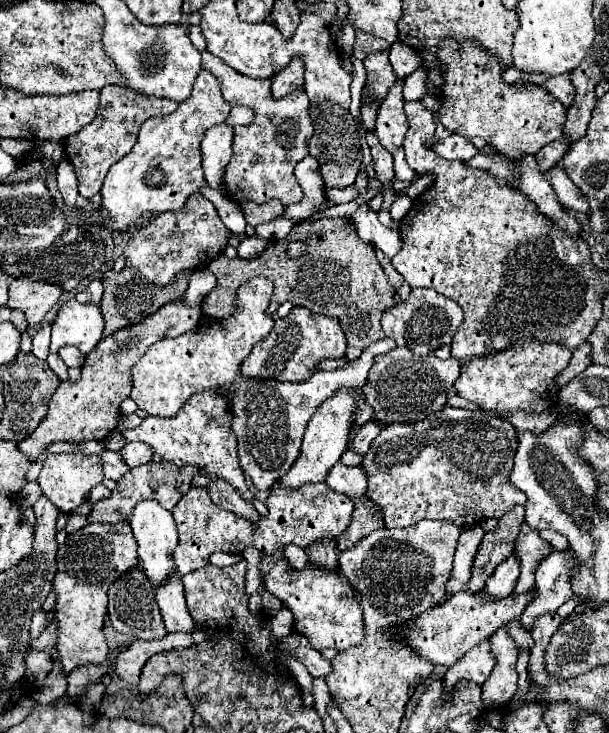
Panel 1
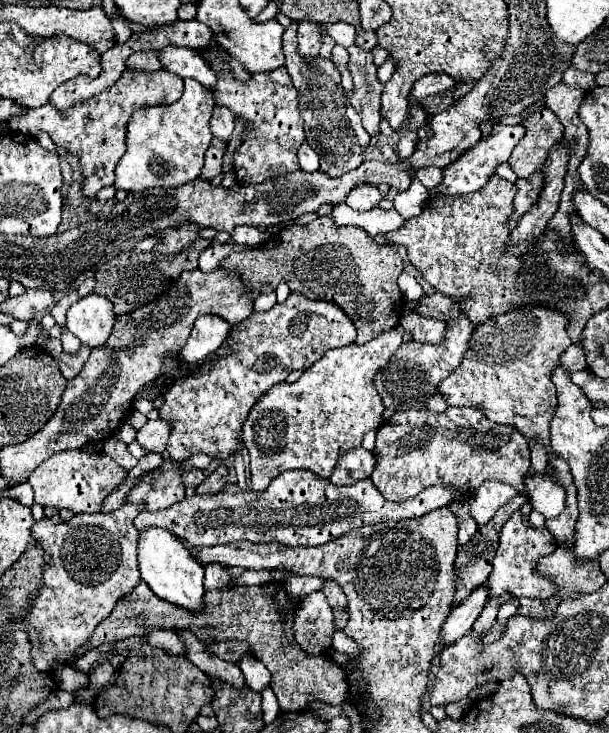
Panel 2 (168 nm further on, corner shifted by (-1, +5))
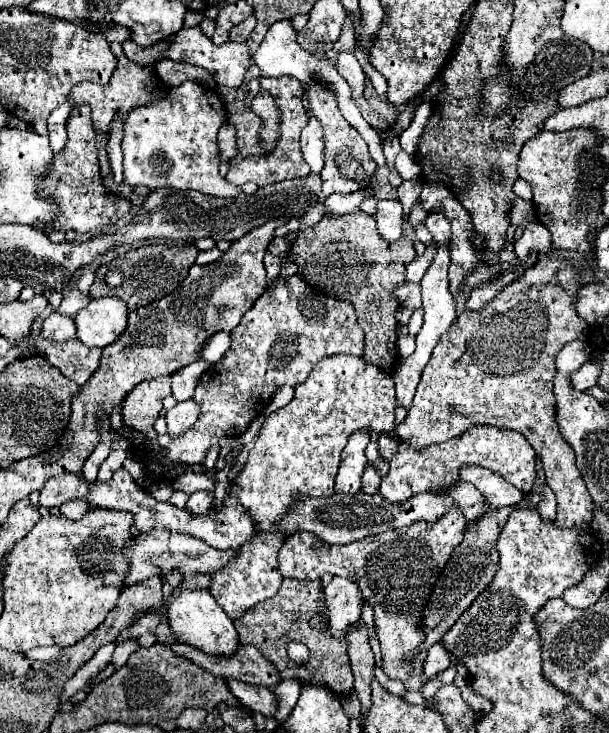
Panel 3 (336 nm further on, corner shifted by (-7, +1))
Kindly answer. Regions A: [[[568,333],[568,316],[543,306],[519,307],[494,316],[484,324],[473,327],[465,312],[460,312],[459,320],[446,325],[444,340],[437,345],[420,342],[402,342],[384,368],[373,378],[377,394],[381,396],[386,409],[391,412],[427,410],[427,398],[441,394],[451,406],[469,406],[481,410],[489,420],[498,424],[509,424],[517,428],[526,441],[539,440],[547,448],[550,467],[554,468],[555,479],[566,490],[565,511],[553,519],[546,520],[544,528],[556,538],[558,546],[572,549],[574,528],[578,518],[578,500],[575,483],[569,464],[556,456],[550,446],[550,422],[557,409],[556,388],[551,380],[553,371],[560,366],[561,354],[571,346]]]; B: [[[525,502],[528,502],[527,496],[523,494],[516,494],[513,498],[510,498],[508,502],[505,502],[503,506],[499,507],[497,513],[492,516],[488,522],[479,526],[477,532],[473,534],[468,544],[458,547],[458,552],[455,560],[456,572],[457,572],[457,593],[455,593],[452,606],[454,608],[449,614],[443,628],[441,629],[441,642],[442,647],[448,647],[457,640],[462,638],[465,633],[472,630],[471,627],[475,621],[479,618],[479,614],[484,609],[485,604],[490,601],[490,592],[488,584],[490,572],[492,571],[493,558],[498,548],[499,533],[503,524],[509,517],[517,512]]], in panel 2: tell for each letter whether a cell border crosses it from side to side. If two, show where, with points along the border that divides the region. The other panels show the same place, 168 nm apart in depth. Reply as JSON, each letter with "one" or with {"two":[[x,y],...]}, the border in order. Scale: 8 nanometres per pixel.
{"A":{"two":[[474,327],[460,363],[437,385],[437,389],[440,392]]},"B":{"two":[[485,583],[475,587],[454,607]]}}

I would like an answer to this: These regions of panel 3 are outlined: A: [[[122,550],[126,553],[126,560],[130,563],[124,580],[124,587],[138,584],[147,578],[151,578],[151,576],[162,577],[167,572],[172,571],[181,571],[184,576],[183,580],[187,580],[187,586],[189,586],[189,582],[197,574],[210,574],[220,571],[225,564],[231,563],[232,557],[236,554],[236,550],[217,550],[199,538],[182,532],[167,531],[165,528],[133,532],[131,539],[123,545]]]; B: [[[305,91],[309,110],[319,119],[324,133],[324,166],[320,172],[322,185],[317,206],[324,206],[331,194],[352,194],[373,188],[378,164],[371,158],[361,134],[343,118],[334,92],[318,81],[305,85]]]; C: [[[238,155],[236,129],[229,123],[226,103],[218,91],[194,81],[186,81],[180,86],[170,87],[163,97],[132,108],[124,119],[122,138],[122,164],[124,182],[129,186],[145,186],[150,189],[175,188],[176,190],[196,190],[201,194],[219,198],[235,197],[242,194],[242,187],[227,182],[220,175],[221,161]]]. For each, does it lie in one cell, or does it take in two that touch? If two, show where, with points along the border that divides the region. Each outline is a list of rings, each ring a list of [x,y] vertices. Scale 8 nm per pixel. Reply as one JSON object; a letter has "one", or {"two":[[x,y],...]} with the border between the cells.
{"A":"one","B":"one","C":{"two":[[226,119],[217,133],[217,144],[222,160]]}}

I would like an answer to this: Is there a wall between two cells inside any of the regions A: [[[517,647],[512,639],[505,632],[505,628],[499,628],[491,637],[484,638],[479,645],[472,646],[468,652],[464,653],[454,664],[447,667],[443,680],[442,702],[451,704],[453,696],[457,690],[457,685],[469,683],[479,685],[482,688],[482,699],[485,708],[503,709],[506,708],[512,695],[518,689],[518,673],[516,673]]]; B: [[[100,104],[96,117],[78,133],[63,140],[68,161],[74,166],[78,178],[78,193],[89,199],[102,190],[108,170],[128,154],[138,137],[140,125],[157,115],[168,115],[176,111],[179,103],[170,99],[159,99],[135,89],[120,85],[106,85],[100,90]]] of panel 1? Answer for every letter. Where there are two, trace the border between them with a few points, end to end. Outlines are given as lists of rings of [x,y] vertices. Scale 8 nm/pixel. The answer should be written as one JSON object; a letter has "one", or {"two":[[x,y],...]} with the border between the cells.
{"A":{"two":[[491,637],[489,639],[490,649],[495,656],[495,664],[494,669],[482,687]]},"B":"one"}

